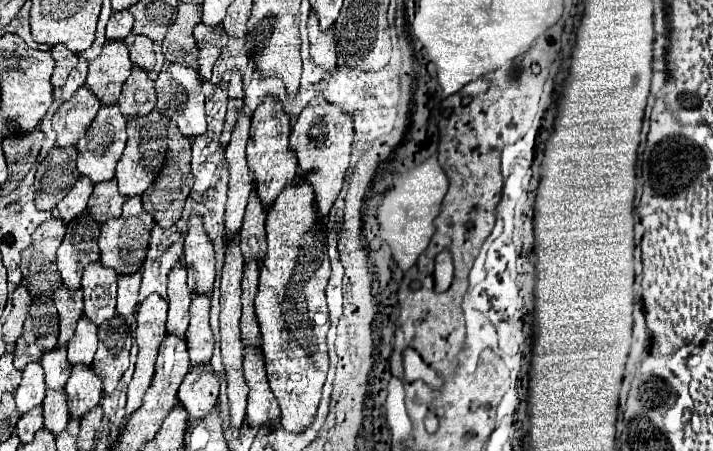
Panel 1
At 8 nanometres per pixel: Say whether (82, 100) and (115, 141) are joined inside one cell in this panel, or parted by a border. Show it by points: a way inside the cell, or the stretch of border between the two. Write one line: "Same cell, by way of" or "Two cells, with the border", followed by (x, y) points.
Two cells, with the border (75, 146), (85, 136), (85, 132), (91, 126), (91, 122), (99, 113), (102, 105)

